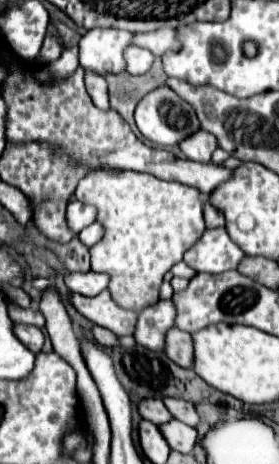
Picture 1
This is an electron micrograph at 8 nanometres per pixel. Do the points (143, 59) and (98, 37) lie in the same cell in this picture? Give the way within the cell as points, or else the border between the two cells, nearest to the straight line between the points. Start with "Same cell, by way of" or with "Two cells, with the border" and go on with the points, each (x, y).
Two cells, with the border (125, 71), (126, 64), (124, 61), (123, 54), (125, 48), (127, 46), (132, 45)

